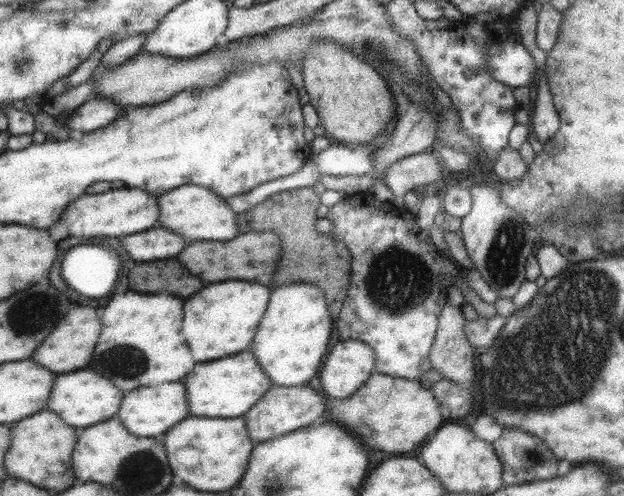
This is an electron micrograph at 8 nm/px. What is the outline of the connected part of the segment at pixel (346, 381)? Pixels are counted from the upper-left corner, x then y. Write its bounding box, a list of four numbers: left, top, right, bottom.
[320,340,376,399]

